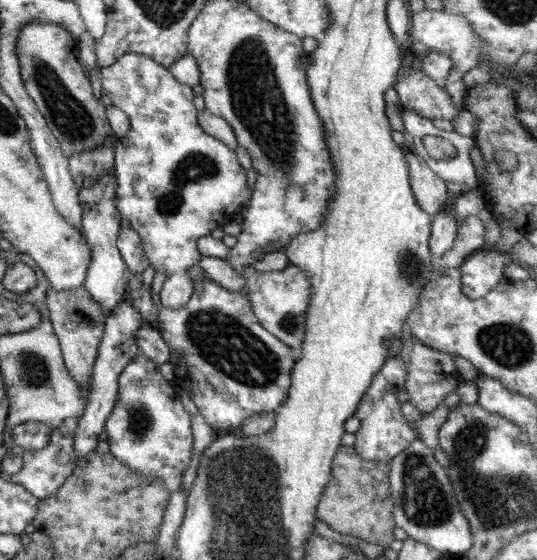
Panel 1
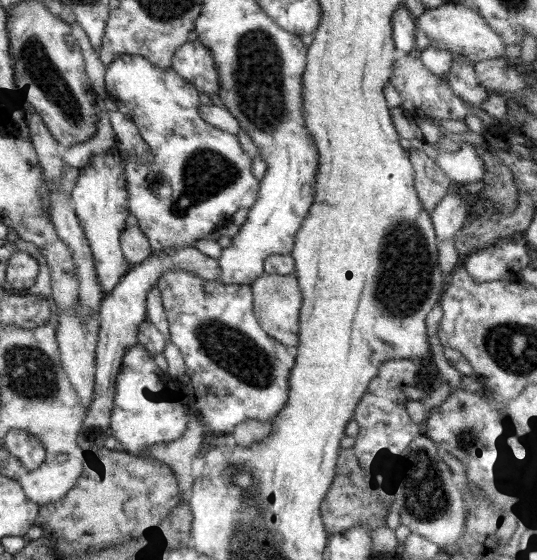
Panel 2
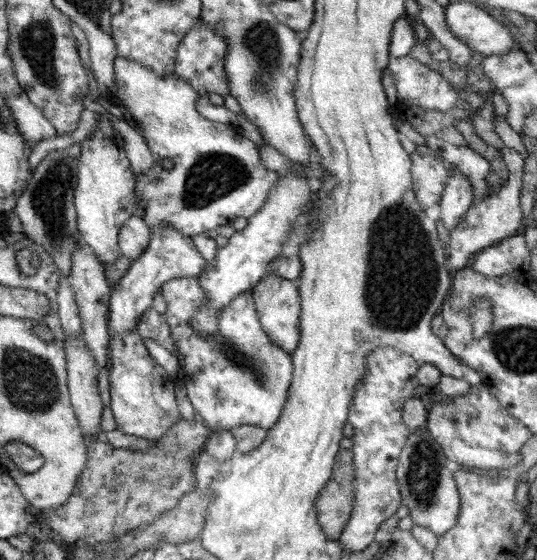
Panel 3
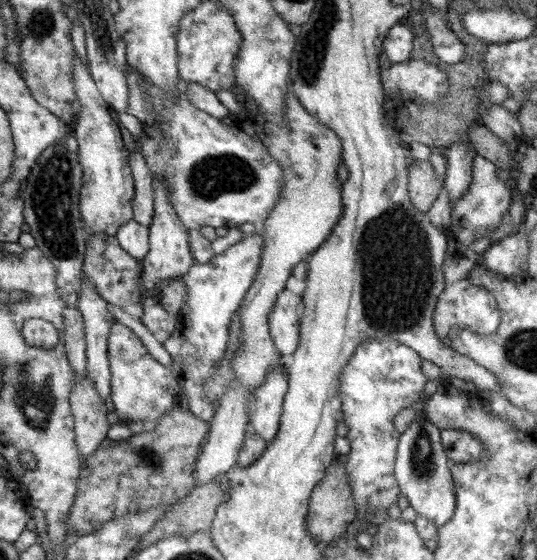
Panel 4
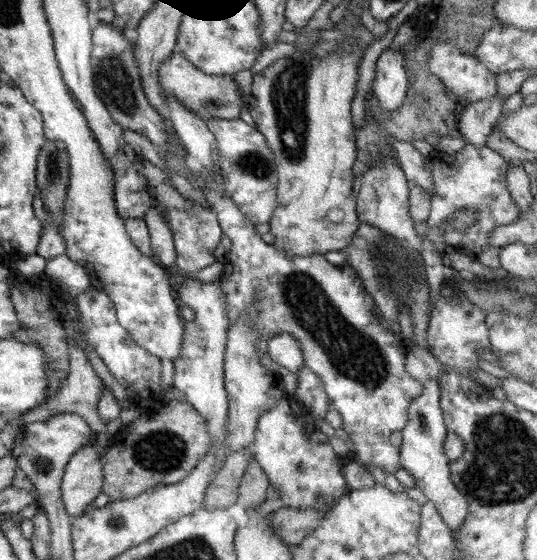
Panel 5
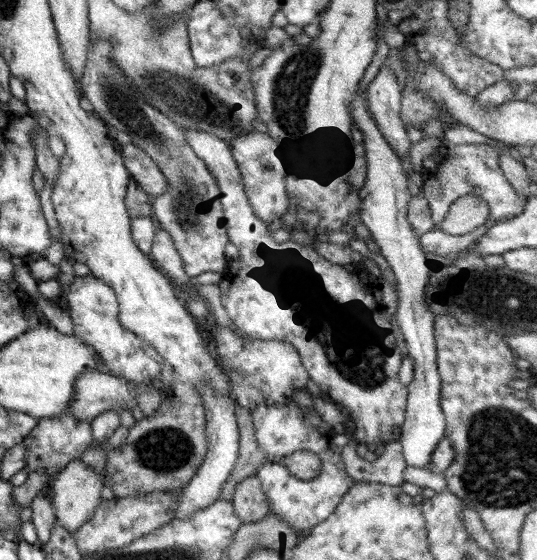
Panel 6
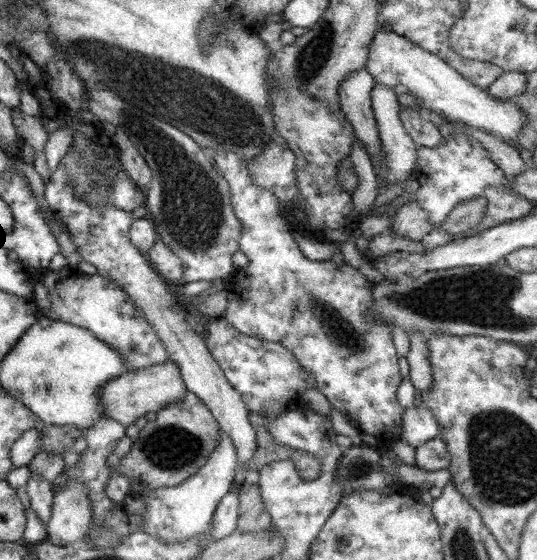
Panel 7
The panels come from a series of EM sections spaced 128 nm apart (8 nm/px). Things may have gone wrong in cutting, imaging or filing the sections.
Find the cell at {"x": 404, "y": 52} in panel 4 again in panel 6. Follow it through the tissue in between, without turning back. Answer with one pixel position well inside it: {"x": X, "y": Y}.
{"x": 385, "y": 96}

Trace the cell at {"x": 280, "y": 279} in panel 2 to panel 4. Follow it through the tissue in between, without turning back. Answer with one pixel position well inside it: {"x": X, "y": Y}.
{"x": 285, "y": 315}

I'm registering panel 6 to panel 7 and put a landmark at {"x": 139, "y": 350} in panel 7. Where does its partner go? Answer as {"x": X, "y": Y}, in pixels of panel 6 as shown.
{"x": 139, "y": 350}

